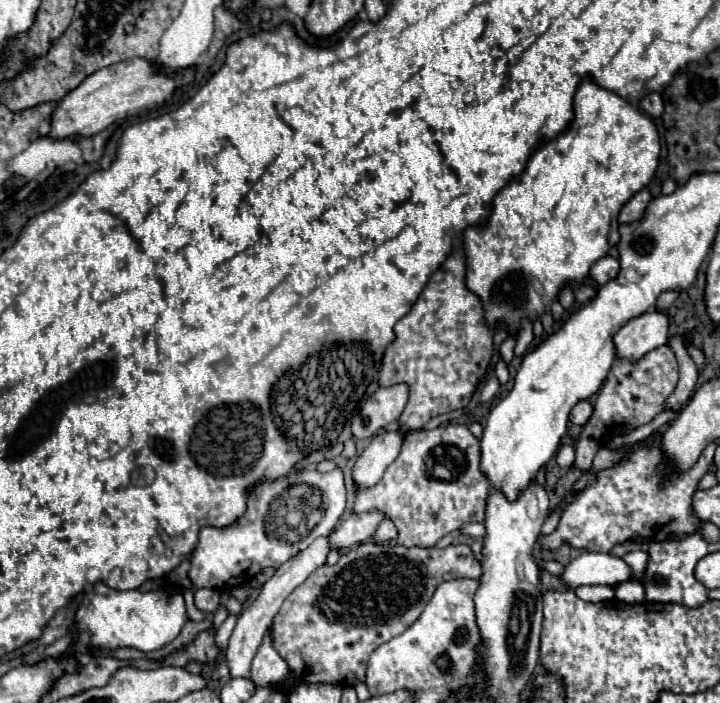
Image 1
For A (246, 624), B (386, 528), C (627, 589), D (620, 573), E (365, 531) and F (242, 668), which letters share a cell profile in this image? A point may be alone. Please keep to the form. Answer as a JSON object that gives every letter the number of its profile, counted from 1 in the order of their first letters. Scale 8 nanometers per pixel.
{"A":1,"B":2,"C":3,"D":4,"E":5,"F":1}

